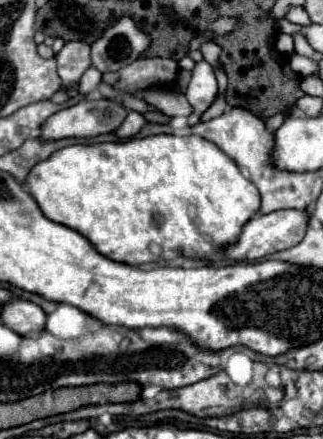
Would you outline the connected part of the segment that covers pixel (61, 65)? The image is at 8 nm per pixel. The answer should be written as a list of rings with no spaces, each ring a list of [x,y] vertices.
[[[68,42],[56,54],[56,62],[58,62],[58,76],[62,80],[62,86],[66,90],[74,88],[80,82],[86,68],[90,66],[90,46],[82,42]]]

